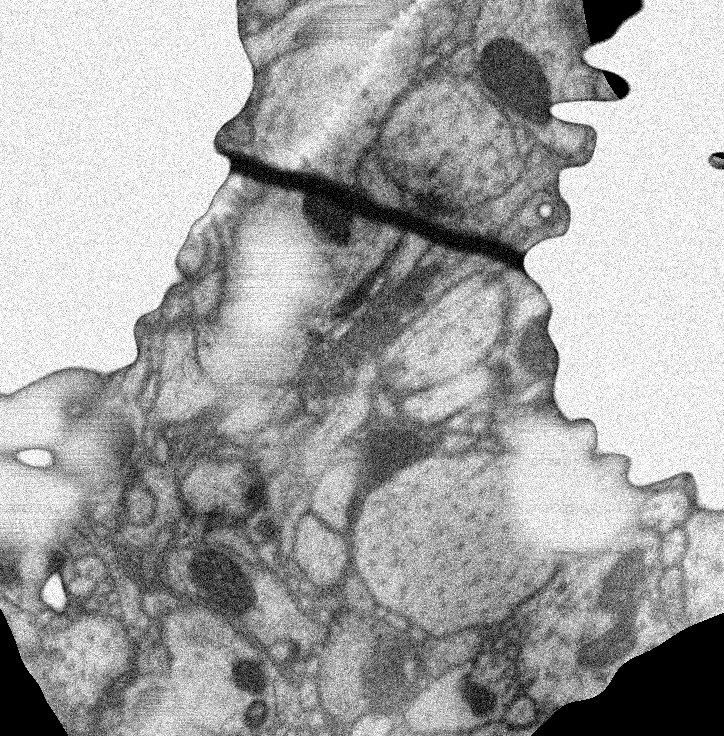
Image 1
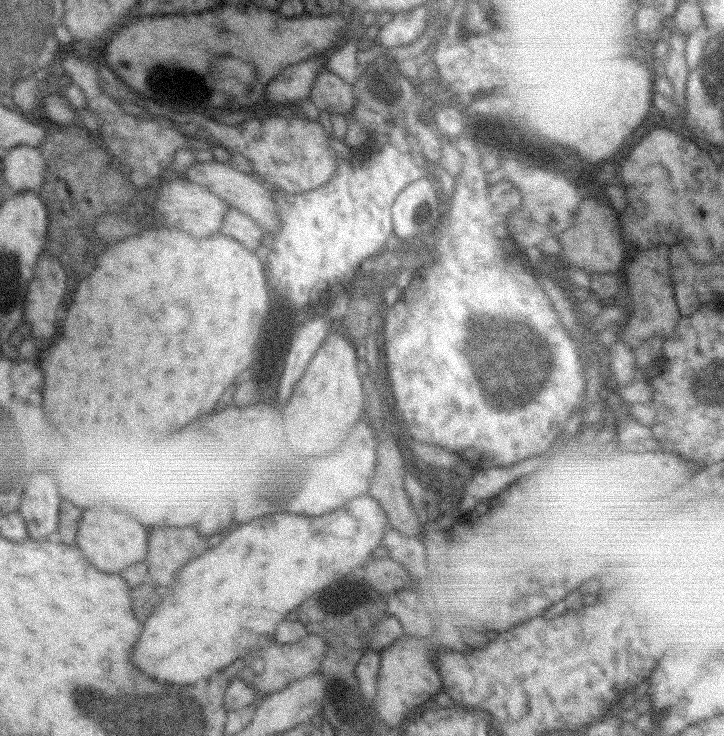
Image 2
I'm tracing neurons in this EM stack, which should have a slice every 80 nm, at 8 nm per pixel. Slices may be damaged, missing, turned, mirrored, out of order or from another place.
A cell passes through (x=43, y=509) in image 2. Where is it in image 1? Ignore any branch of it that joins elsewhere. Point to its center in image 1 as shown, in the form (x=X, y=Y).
(x=666, y=510)

